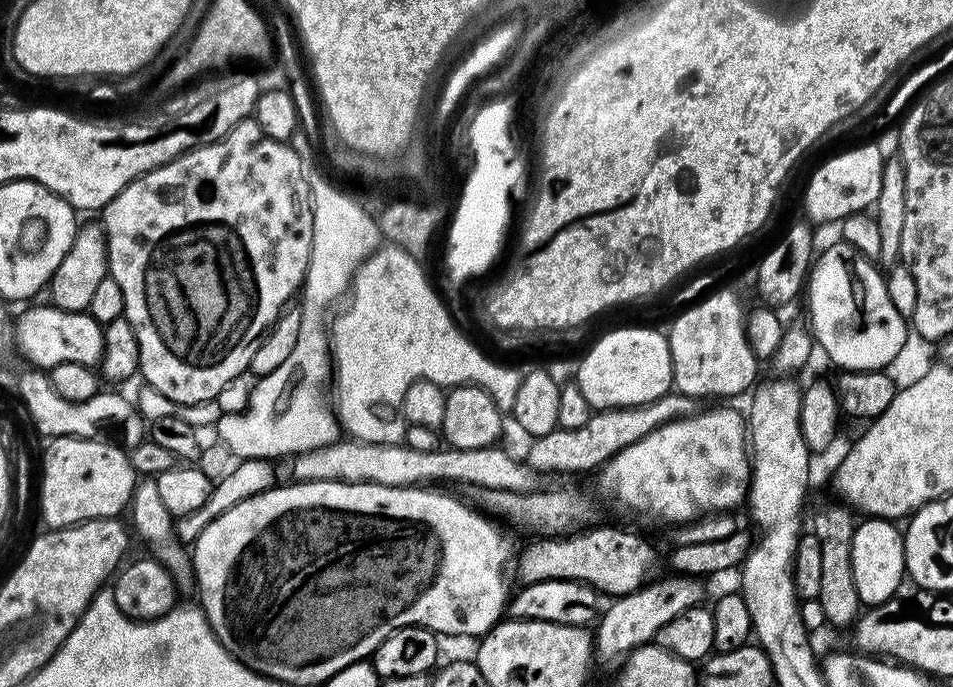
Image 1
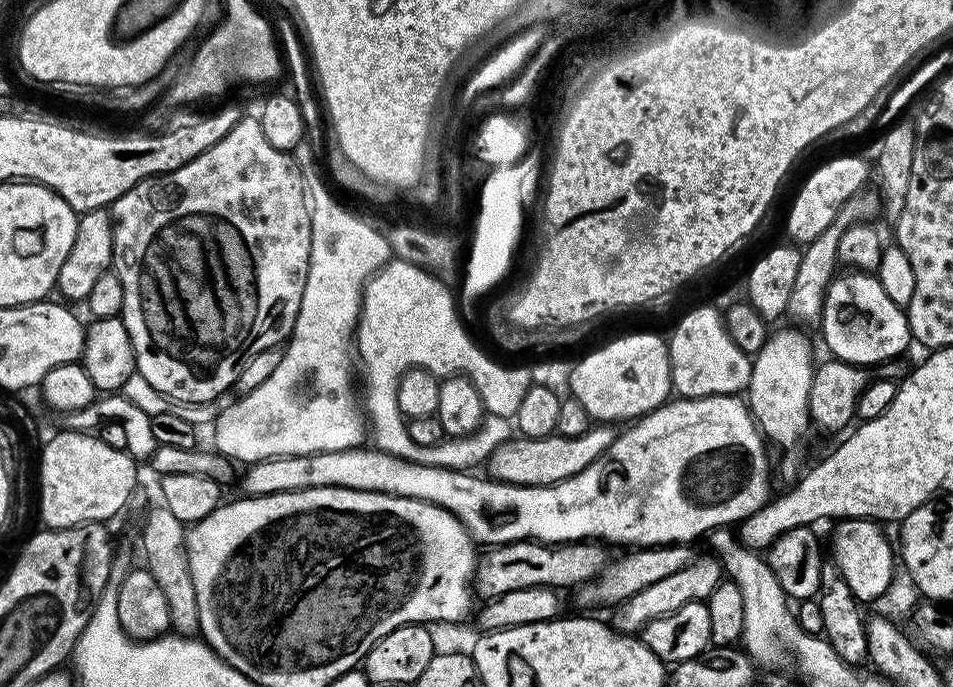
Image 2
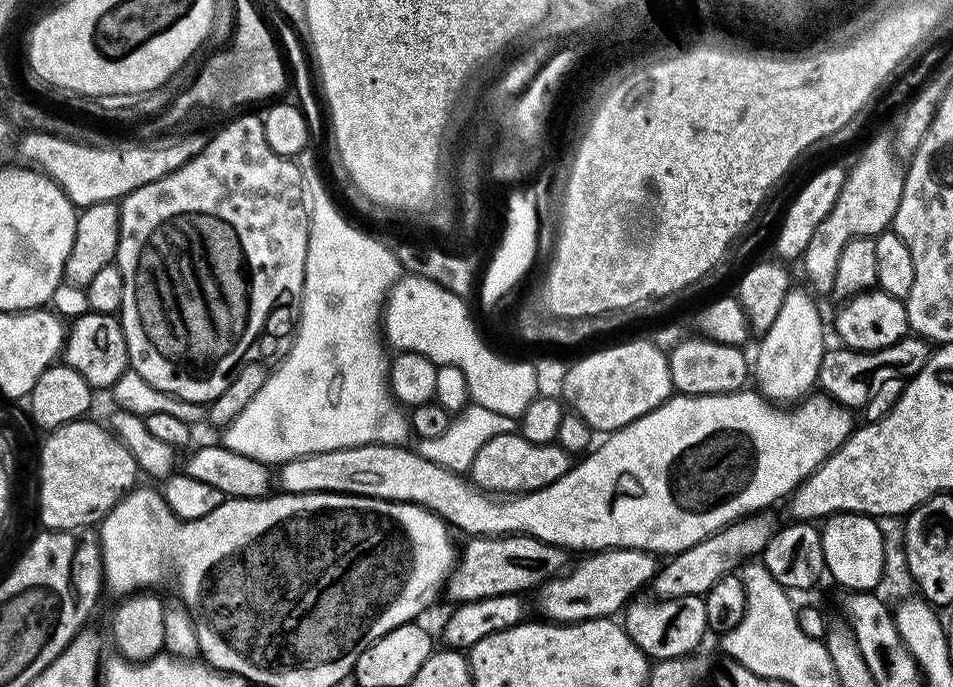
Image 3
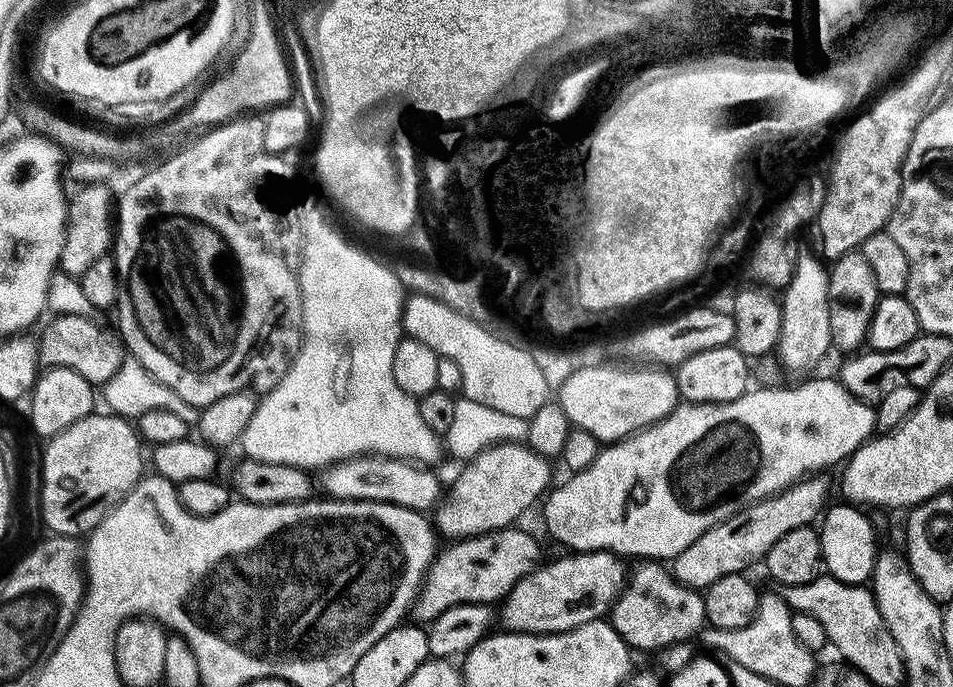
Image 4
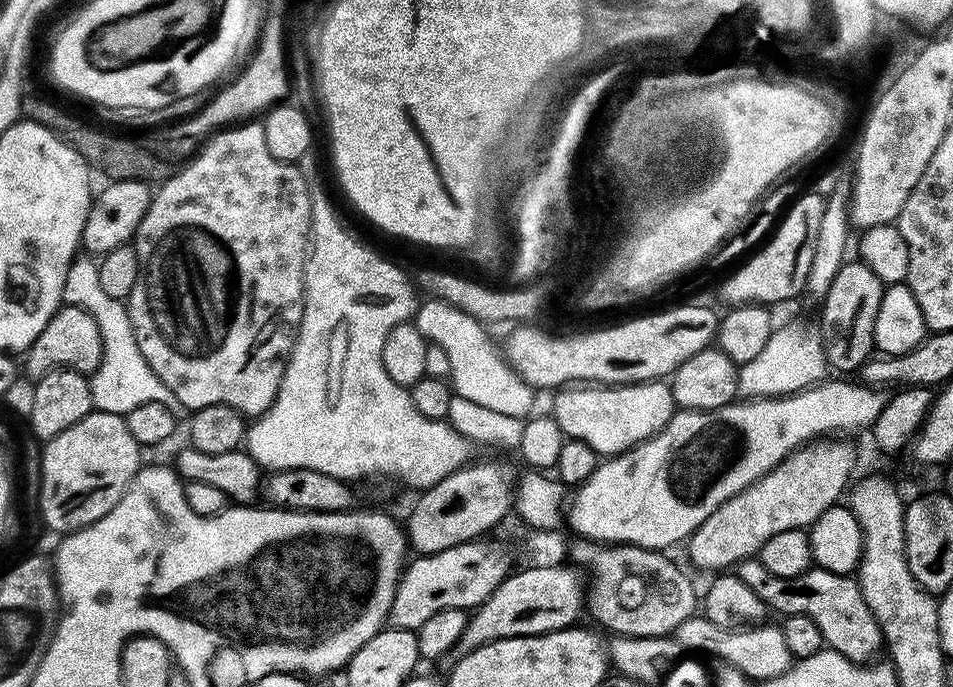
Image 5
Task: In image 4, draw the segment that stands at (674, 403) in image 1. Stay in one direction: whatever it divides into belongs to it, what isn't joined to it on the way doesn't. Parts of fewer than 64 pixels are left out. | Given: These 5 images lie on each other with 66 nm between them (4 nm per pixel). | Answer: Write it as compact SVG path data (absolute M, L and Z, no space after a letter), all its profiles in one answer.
M524 442L495 444L482 449L461 467L464 469L457 474L452 489L449 492L447 489L446 495L435 505L435 531L455 542L466 536L480 536L483 532L496 532L515 525L519 521L516 519L549 491L553 480L548 464L551 464L549 457L539 456Z

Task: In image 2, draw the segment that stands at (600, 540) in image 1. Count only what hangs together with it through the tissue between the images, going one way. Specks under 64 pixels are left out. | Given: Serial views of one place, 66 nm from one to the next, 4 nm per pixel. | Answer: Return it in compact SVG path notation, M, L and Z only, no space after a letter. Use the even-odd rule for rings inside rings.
M519 540L513 544L498 544L479 557L474 577L477 597L495 598L508 591L540 587L562 590L575 589L591 583L610 563L609 549L600 542L542 544L534 540ZM605 548L605 549L604 549Z

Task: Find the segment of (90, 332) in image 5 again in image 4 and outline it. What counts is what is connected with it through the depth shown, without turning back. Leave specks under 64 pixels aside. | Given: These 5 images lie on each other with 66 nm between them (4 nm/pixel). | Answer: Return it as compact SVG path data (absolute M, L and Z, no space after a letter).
M66 312L55 317L56 321L49 326L44 332L44 337L38 340L38 360L45 369L49 368L69 368L78 374L82 374L82 378L86 378L86 382L90 382L94 386L103 386L110 378L114 378L114 374L118 372L126 359L126 347L123 339L115 331L112 332L108 328L103 328L93 317L88 314L79 312Z

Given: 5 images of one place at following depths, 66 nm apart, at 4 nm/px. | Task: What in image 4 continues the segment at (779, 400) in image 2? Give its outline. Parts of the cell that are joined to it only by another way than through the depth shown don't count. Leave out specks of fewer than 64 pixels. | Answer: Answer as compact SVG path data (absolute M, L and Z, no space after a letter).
M803 251L796 260L792 278L783 289L781 328L776 347L776 355L781 364L794 374L812 369L831 351L829 310L829 269L825 261L815 252Z

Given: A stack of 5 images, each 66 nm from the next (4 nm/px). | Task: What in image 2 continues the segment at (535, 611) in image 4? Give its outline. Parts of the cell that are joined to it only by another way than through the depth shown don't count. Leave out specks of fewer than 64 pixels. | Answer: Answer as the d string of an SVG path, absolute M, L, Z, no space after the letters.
M691 543L663 544L660 547L641 547L618 560L613 559L599 576L589 583L581 585L576 591L576 600L584 610L592 610L596 606L612 608L640 592L646 586L654 586L654 582L662 582L662 578L670 578L670 574L678 574L682 566L692 563L694 553Z

